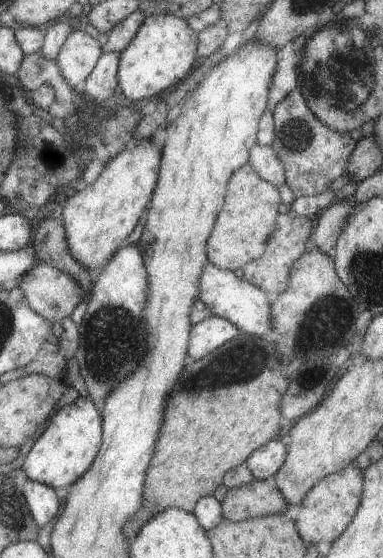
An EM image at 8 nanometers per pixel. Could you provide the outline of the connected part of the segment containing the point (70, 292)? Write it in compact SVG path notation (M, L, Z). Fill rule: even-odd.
M36 262L17 285L30 309L52 323L70 317L81 302L79 285L68 274L44 262Z

